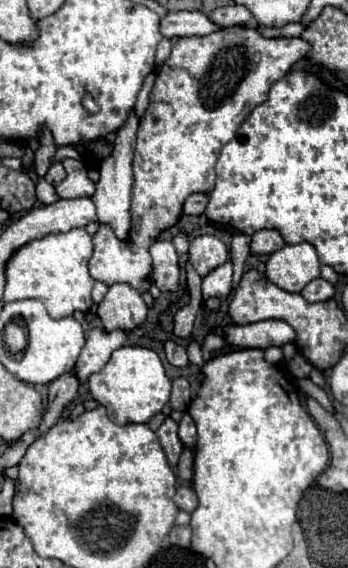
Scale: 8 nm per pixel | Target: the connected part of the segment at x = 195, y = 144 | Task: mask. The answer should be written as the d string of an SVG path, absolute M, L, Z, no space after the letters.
M234 26L224 28L208 36L180 38L170 58L164 62L156 84L150 94L150 108L146 110L138 126L138 142L134 150L134 188L132 188L132 242L120 242L108 226L100 226L94 236L94 254L90 258L90 276L104 284L130 282L138 292L150 288L150 282L144 280L152 272L152 258L148 246L154 242L158 232L170 228L178 222L184 200L190 194L204 192L208 194L214 188L214 164L220 156L220 150L226 142L236 136L236 130L250 110L262 104L268 98L270 86L280 80L292 64L302 60L310 50L310 44L302 38L264 38L254 26Z

